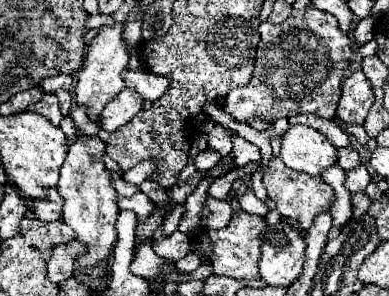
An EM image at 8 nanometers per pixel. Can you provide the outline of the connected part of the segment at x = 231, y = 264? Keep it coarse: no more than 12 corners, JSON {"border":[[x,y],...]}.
{"border":[[238,210],[212,240],[214,274],[260,278],[266,222]]}

